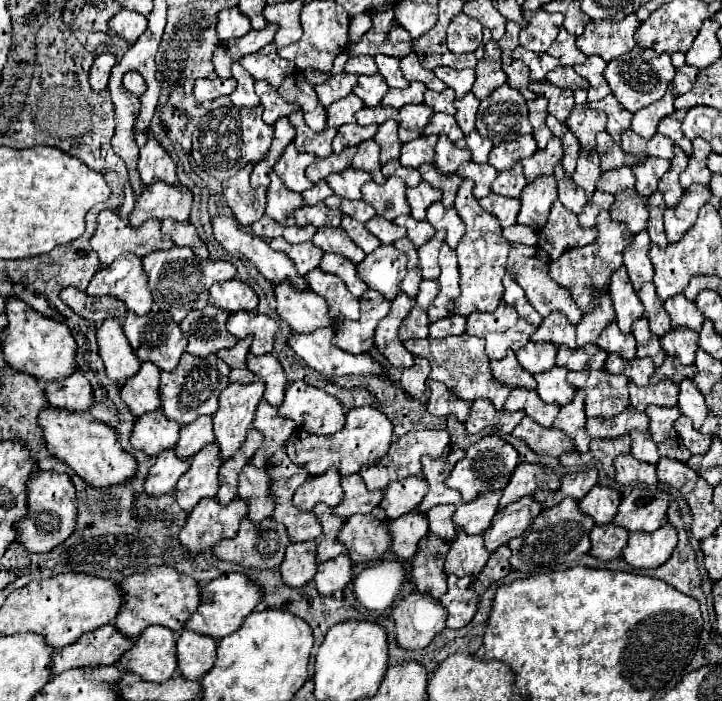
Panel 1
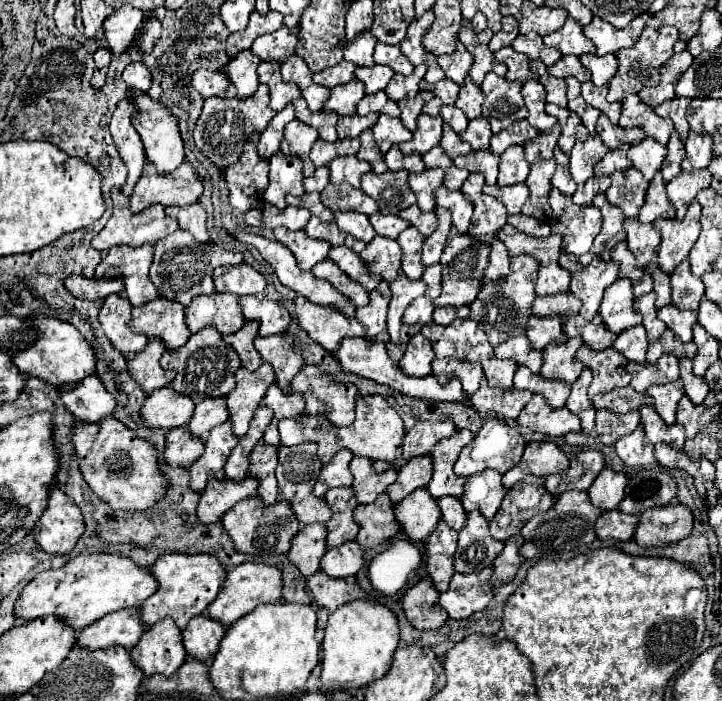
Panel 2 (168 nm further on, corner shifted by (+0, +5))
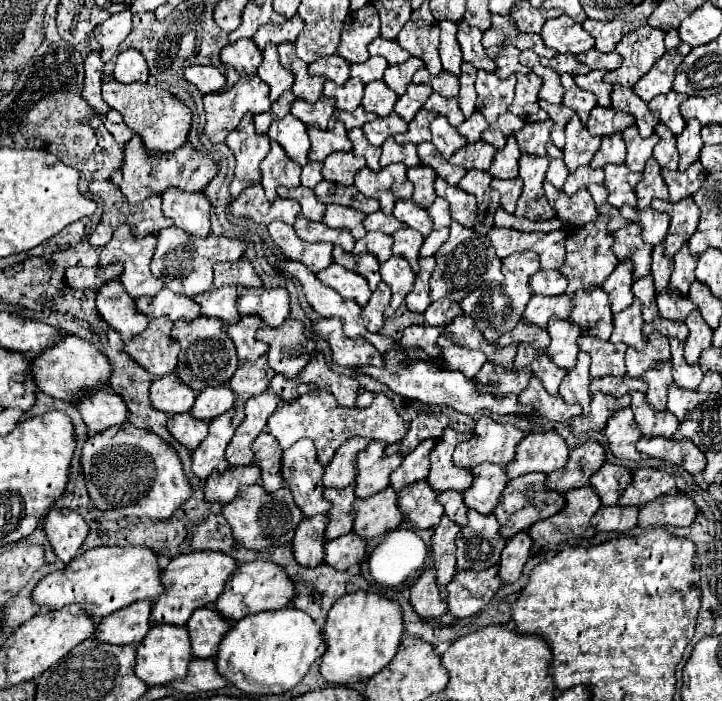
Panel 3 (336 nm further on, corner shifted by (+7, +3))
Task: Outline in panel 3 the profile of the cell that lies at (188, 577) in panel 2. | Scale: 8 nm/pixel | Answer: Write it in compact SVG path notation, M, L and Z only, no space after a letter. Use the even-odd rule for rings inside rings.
M213 550L189 552L189 554L171 558L167 568L161 570L161 582L165 586L165 592L157 598L157 602L153 602L151 622L185 626L185 622L189 620L193 610L205 608L219 598L229 574L233 574L235 568L237 568L237 564L231 556L227 556L223 552L213 552Z

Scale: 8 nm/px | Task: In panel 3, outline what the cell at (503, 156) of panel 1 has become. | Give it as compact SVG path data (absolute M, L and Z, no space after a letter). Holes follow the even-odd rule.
M505 112L505 114L499 116L499 120L497 120L493 126L489 126L489 128L481 134L481 140L489 142L489 144L493 144L497 150L501 150L501 148L505 146L507 138L509 138L511 134L519 132L523 126L525 126L525 122L521 122L521 120L519 120L517 116L513 116L511 112Z

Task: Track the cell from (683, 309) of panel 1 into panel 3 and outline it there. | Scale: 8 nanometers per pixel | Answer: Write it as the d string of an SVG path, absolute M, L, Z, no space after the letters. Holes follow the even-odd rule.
M685 244L677 256L673 258L675 262L675 268L673 268L673 274L671 274L671 292L679 292L681 296L687 296L689 292L689 286L693 284L695 280L695 264L697 264L697 258L691 256L689 252L689 246Z

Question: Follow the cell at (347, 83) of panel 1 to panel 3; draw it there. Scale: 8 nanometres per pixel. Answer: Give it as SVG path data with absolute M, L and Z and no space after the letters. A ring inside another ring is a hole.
M329 56L329 58L321 58L317 62L313 62L309 66L309 74L313 76L325 76L327 80L333 80L337 84L345 84L349 78L349 62L343 60L341 56Z

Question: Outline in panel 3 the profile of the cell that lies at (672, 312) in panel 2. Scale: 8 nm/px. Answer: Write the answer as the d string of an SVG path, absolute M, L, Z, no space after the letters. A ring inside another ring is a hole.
M659 294L657 304L659 304L659 316L677 322L685 322L685 316L689 316L689 312L695 310L695 304L689 298L681 298L677 294Z

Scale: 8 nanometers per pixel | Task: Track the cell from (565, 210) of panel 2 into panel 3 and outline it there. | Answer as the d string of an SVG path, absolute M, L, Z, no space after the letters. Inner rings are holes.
M545 182L543 188L549 204L555 208L555 216L563 220L569 230L585 226L597 218L595 202L585 188L581 188L573 196L567 196L563 190L555 190L549 182Z

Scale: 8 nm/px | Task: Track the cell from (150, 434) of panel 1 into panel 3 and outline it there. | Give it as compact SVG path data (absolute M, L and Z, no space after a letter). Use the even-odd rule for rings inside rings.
M167 374L151 384L151 404L169 416L185 414L195 404L195 392L185 388L177 374Z

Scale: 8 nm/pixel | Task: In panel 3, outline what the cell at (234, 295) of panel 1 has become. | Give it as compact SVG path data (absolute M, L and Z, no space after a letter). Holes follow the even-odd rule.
M241 258L233 264L229 262L219 262L213 268L215 278L213 284L215 288L221 286L235 286L235 288L261 288L261 278L253 270L251 262L247 258Z

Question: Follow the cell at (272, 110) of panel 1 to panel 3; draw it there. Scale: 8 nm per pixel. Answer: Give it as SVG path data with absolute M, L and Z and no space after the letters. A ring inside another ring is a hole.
M267 44L267 48L263 50L263 62L261 62L257 74L263 82L269 84L271 102L275 102L285 90L291 90L291 86L293 86L293 76L279 64L279 54L277 54L275 44Z

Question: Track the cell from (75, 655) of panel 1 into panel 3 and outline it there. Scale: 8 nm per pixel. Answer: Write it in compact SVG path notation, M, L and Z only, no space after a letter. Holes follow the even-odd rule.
M137 602L101 618L95 628L95 640L119 646L139 644L149 632L149 612L149 602Z

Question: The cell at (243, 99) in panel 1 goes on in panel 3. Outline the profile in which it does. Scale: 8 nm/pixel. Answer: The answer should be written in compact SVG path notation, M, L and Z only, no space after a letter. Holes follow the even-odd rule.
M237 40L221 50L221 62L233 66L239 76L253 76L261 64L261 52L253 40Z

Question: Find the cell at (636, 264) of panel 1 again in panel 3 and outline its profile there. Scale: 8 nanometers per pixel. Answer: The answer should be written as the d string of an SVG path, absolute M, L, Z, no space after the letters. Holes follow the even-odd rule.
M623 206L621 214L629 222L641 226L641 238L645 238L647 244L657 246L657 244L663 242L667 228L669 228L669 216L665 216L665 212L657 212L653 208L637 210L637 208L631 208L631 206Z

